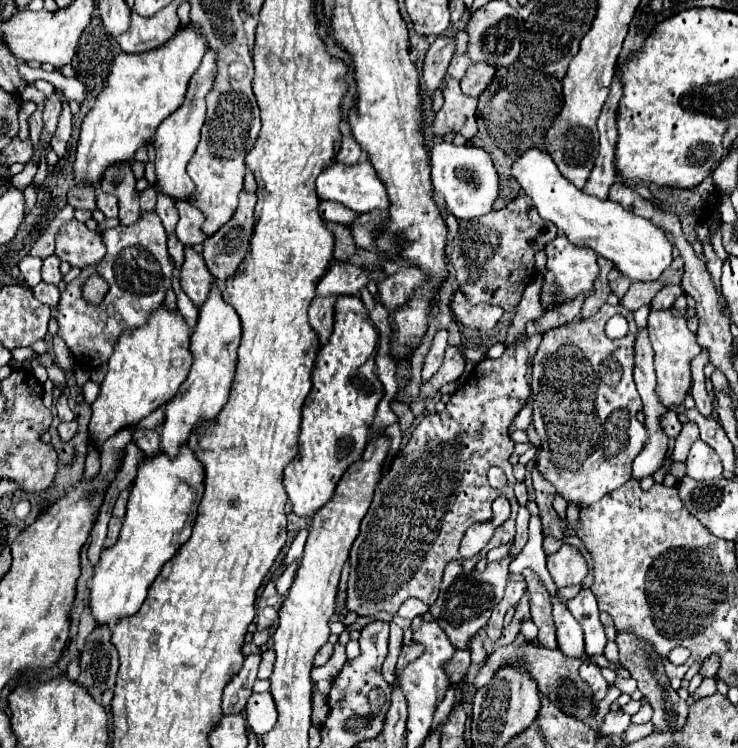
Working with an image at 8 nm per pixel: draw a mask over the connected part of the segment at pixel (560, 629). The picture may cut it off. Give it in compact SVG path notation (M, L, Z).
M562 602L554 604L554 624L556 624L558 648L566 656L582 658L584 656L584 632L580 624L574 620L572 612Z

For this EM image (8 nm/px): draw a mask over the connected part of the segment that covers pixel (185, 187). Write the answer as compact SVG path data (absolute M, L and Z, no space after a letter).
M206 50L200 68L196 70L196 74L190 80L184 104L176 112L172 112L172 116L168 116L160 124L160 128L156 130L156 136L154 136L154 148L156 148L156 160L154 162L156 162L156 176L158 176L156 188L162 194L170 196L174 202L188 202L190 196L196 190L192 178L186 174L186 164L190 162L190 158L192 158L192 154L194 154L194 150L196 150L196 146L200 142L200 128L202 128L204 116L206 116L204 96L212 88L212 80L216 76L216 62L214 62L214 58L216 58L214 52Z

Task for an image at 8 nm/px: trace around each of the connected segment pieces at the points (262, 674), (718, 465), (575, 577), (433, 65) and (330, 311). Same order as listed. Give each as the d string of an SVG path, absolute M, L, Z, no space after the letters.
M268 648L266 652L262 652L262 664L260 664L258 678L270 678L272 668L274 668L274 652L272 652L272 648Z
M696 440L686 460L688 476L694 480L710 480L722 476L722 462L714 448L710 448L704 440Z
M564 544L556 554L548 556L548 572L558 588L580 584L588 574L588 564L578 548Z
M438 36L426 56L424 56L424 68L422 68L422 78L424 78L424 90L430 98L434 98L434 92L442 86L442 80L446 78L446 70L450 66L450 58L454 54L454 40L450 36Z
M316 296L312 300L312 306L308 310L308 318L312 328L318 332L322 346L328 342L330 334L332 334L332 326L334 326L334 304L336 304L336 296L326 296L320 298Z

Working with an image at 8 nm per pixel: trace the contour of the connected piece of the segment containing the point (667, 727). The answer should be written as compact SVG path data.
M618 634L616 636L616 644L620 648L620 664L630 672L630 676L638 682L638 690L652 704L654 730L656 732L678 732L678 730L682 730L686 720L688 720L688 704L670 686L670 680L664 674L664 666L660 664L660 660L654 654L654 650L644 640L640 640L640 638L632 636L632 634Z

